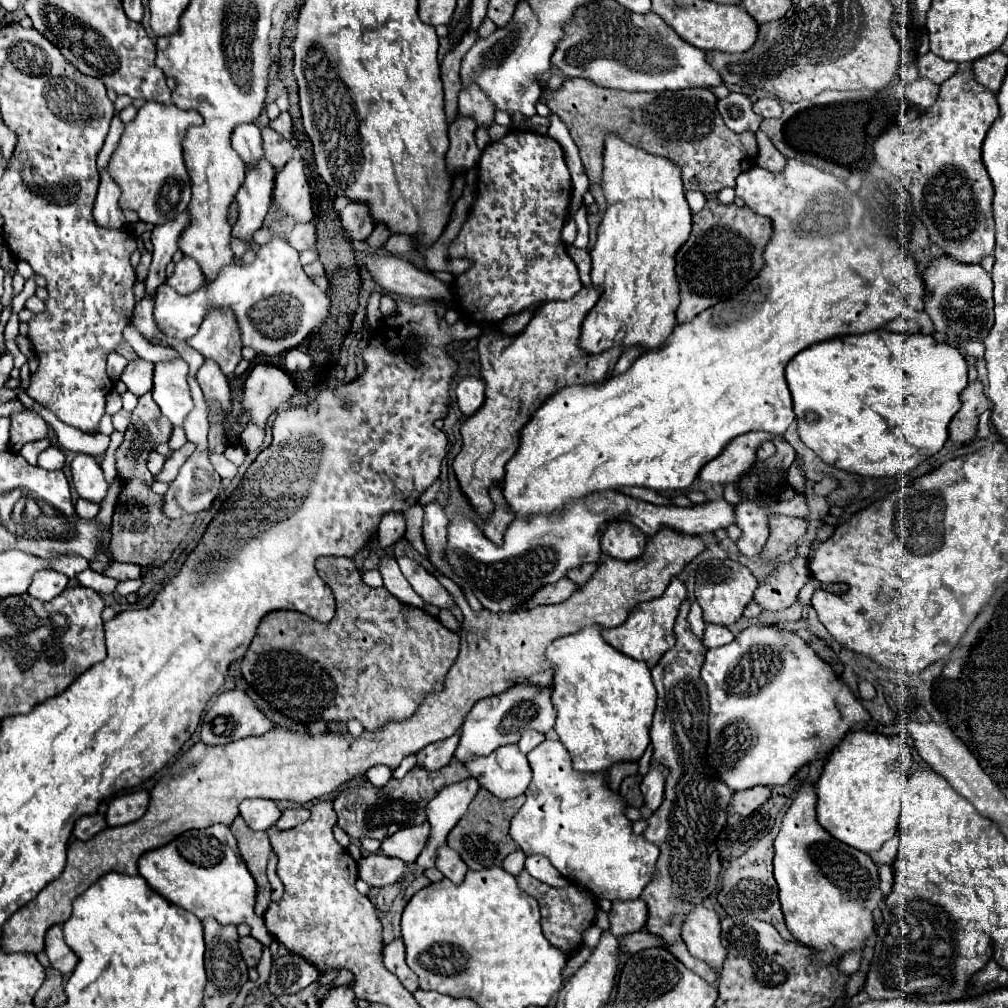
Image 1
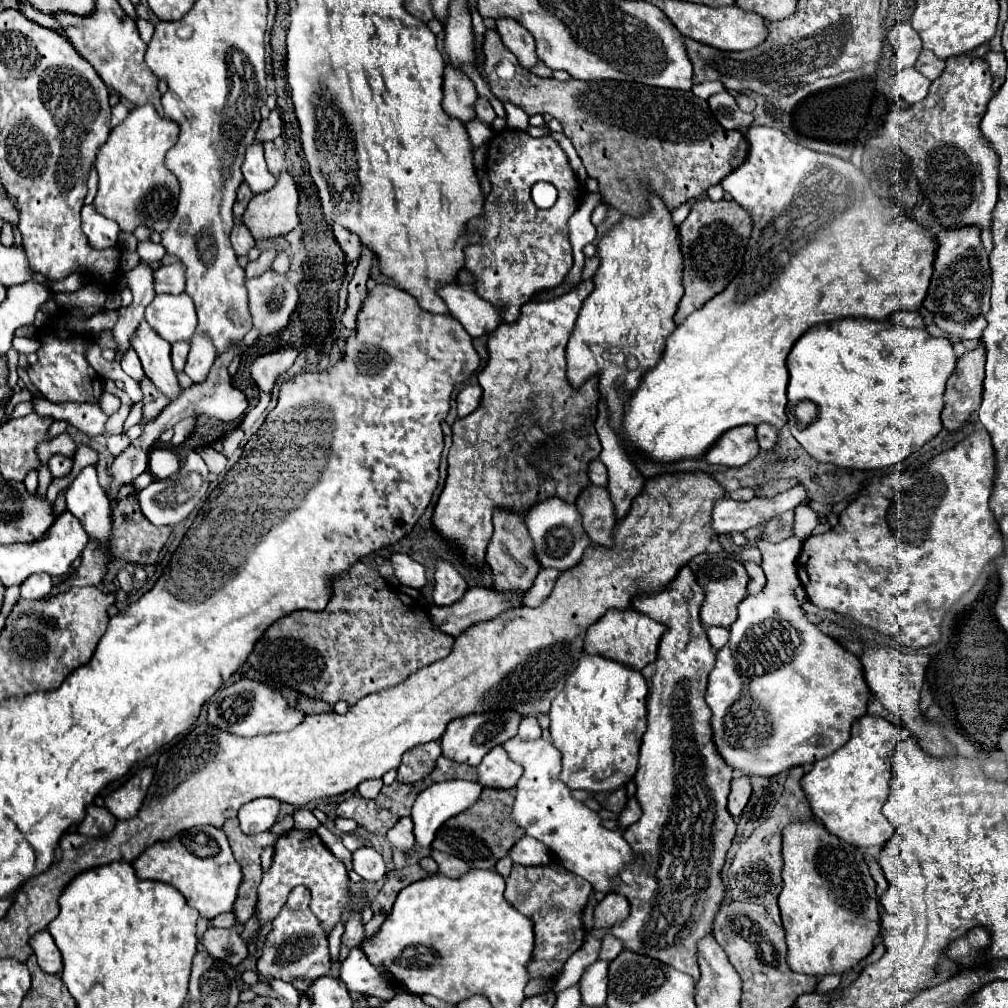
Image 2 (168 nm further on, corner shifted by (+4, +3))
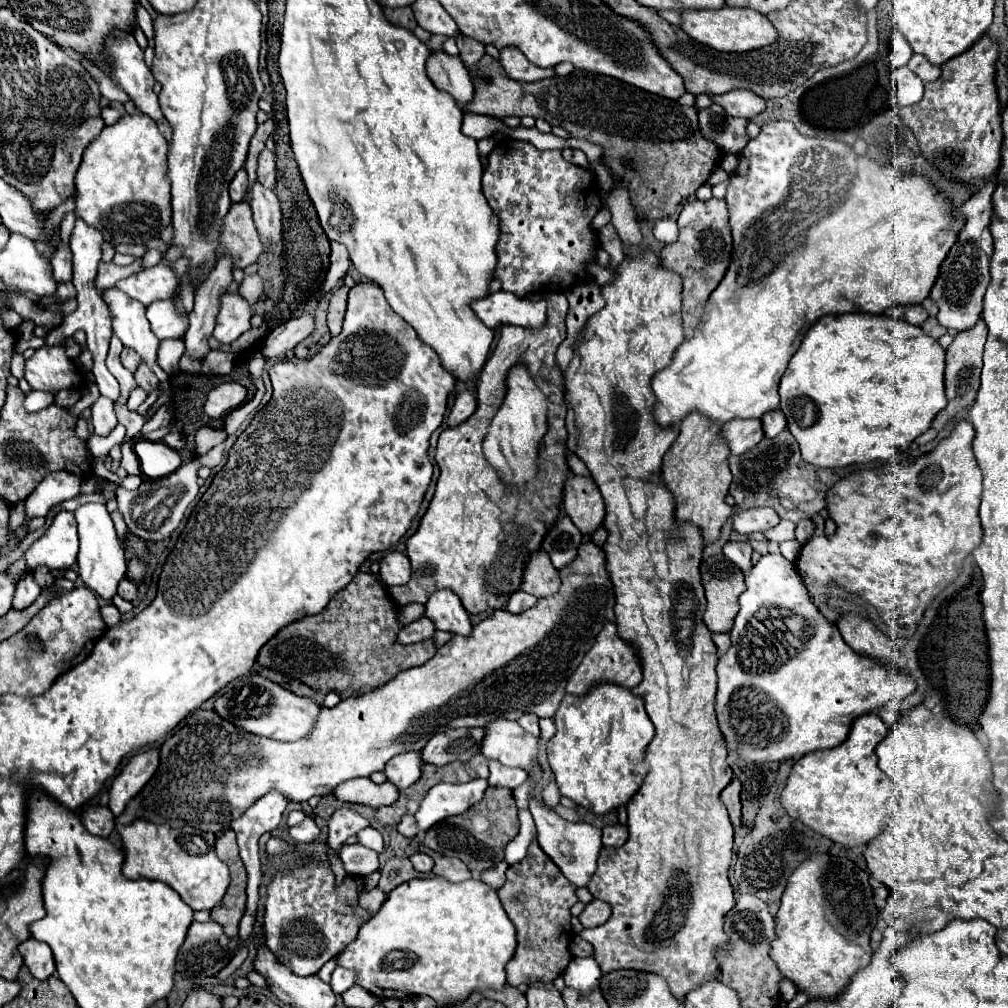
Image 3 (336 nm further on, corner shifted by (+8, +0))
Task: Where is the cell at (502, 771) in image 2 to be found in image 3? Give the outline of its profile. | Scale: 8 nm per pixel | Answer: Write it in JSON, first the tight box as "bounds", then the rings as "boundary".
{"bounds":[489,760,527,790],"boundary":[[[489,760],[489,772],[489,786],[505,786],[515,790],[527,780],[527,772],[523,768],[509,768],[497,760]]]}

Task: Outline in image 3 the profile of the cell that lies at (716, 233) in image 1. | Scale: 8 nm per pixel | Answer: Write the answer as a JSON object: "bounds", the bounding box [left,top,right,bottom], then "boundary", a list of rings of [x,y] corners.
{"bounds":[661,198,731,338],"boundary":[[[711,198],[707,202],[691,200],[683,206],[679,218],[679,240],[673,244],[667,244],[661,250],[661,262],[665,268],[681,276],[683,282],[683,330],[685,338],[691,338],[703,308],[707,304],[707,298],[717,288],[721,278],[727,272],[727,266],[731,262],[731,228],[729,228],[729,212],[725,200]]]}

